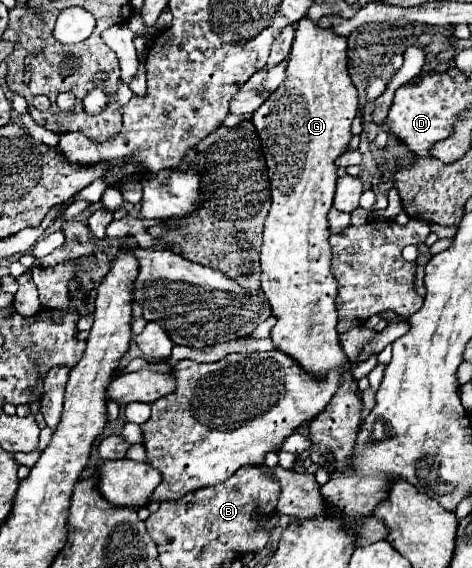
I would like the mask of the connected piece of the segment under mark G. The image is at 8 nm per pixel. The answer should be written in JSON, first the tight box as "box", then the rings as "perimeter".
{"box":[253,18,363,474],"perimeter":[[[301,18],[299,24],[297,24],[297,32],[295,32],[295,40],[293,40],[293,46],[291,46],[291,58],[289,58],[289,70],[287,70],[287,80],[283,86],[279,86],[271,96],[269,100],[263,102],[263,106],[257,108],[257,112],[253,114],[253,124],[257,128],[257,134],[261,138],[261,146],[265,150],[265,160],[267,160],[267,170],[269,170],[269,178],[271,178],[271,194],[273,194],[273,204],[271,204],[271,210],[267,214],[267,220],[265,220],[265,230],[263,230],[263,246],[261,246],[261,290],[267,298],[267,302],[271,304],[271,312],[273,316],[277,318],[277,324],[273,326],[271,330],[271,340],[273,344],[285,352],[287,356],[291,356],[311,378],[315,380],[325,380],[327,374],[331,370],[341,370],[341,382],[339,382],[339,388],[337,392],[333,394],[331,402],[307,424],[307,438],[311,440],[311,462],[317,464],[319,468],[327,468],[331,474],[333,472],[339,472],[343,468],[349,468],[353,464],[353,448],[355,448],[355,438],[357,438],[357,432],[359,432],[359,426],[361,426],[361,410],[363,410],[363,402],[361,402],[361,396],[359,396],[359,388],[357,388],[357,382],[351,374],[351,362],[347,360],[343,348],[341,348],[341,342],[339,342],[339,334],[335,330],[337,326],[337,306],[335,306],[335,298],[337,298],[337,280],[333,276],[333,270],[331,270],[331,244],[329,244],[329,220],[327,220],[327,212],[333,204],[333,194],[335,194],[335,182],[337,182],[337,164],[335,160],[347,150],[349,146],[349,140],[353,138],[351,134],[351,122],[353,118],[357,116],[357,88],[353,86],[349,74],[347,74],[347,40],[345,38],[337,38],[337,34],[333,34],[331,30],[321,30],[315,22],[311,22],[309,18]]]}

